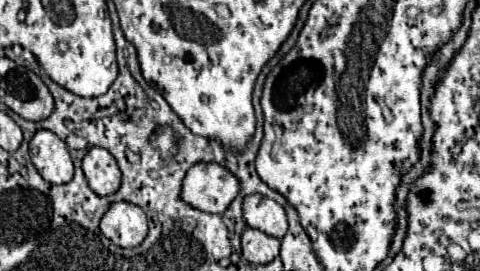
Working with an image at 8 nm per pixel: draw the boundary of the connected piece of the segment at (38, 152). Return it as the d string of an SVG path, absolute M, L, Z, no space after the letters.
M38 130L30 140L30 160L50 184L66 184L74 176L74 164L66 144L48 130Z

